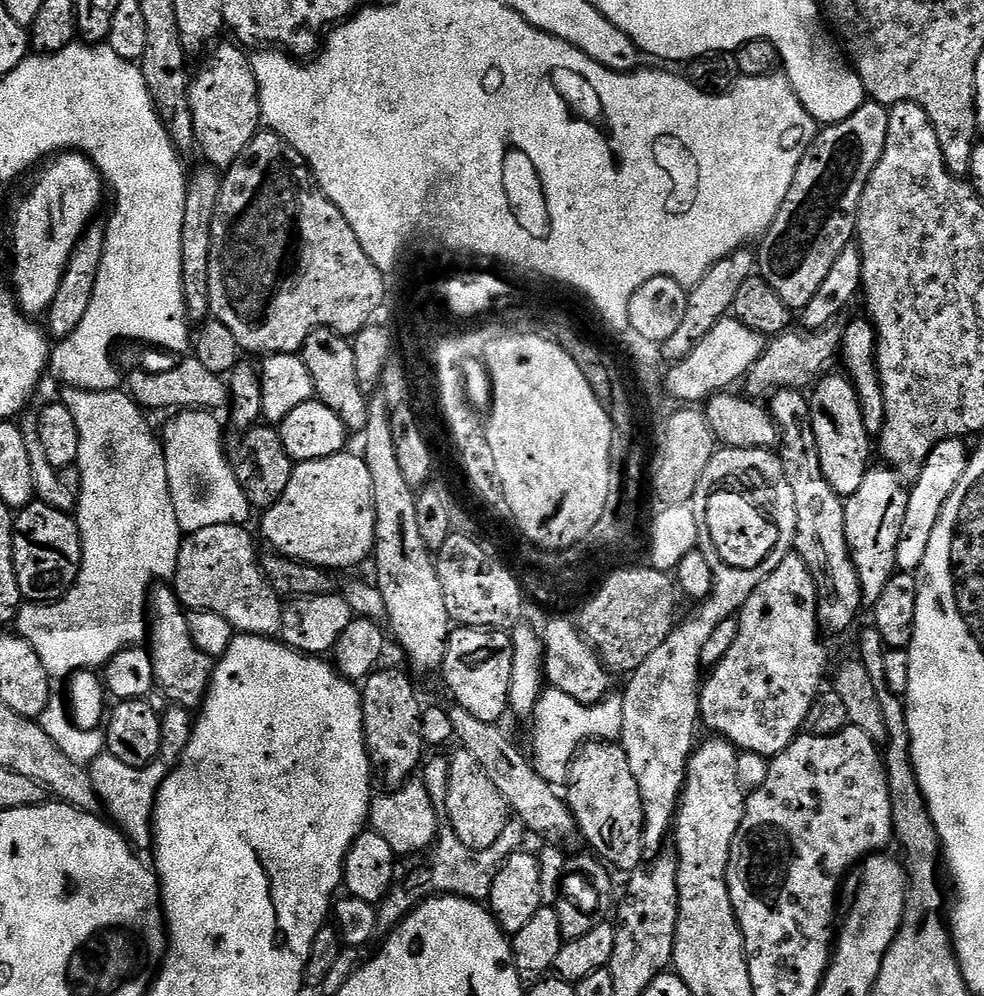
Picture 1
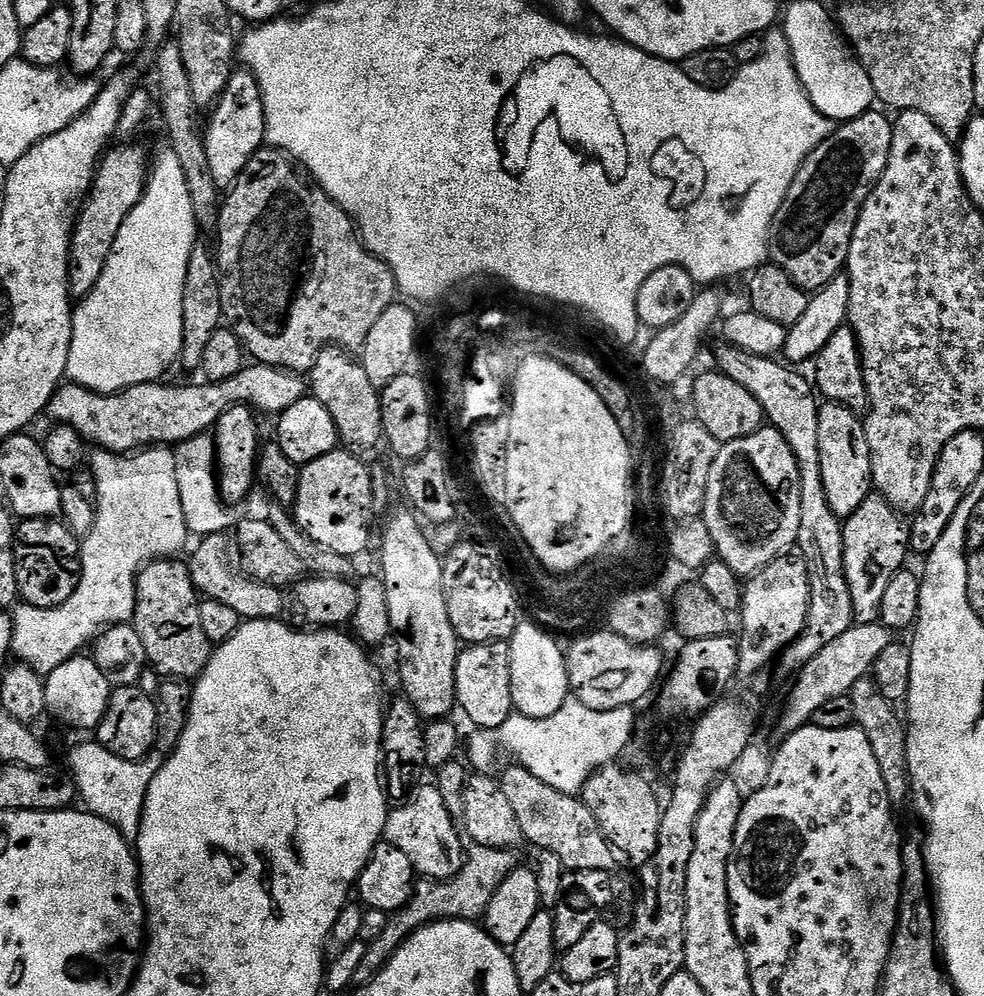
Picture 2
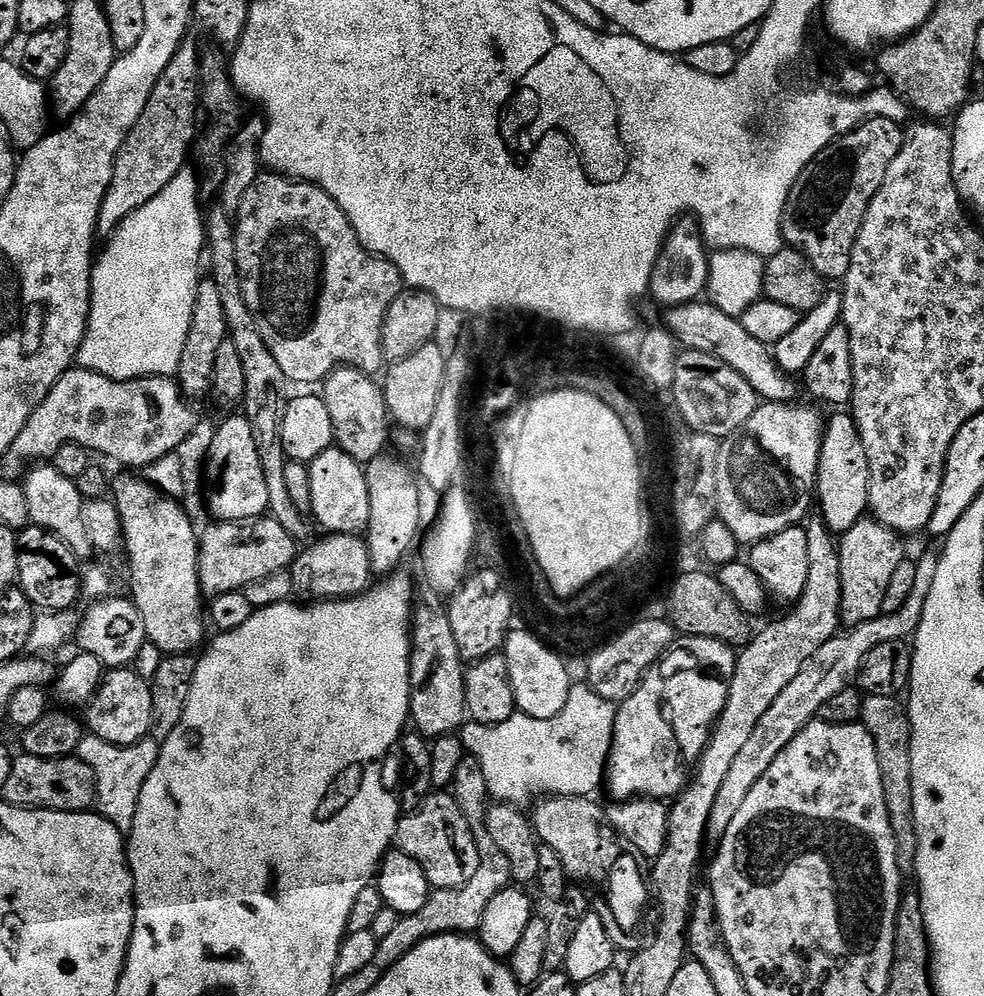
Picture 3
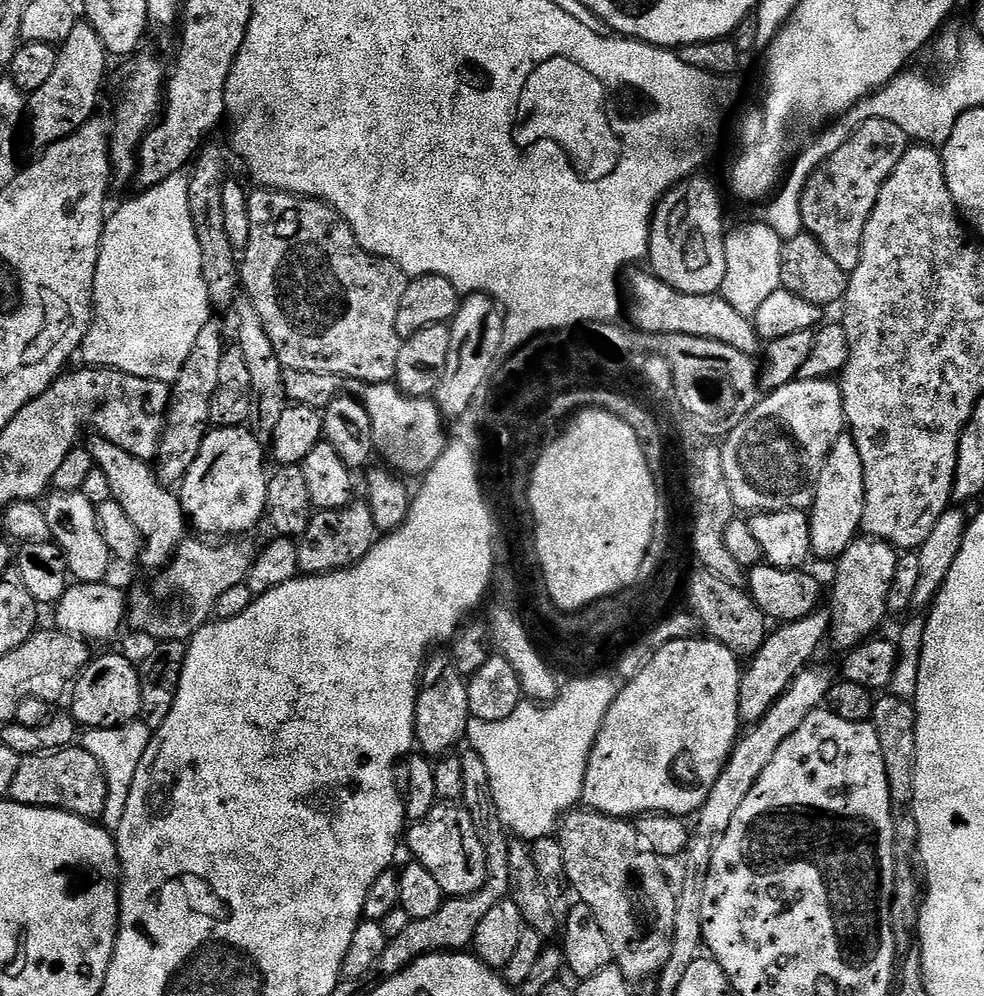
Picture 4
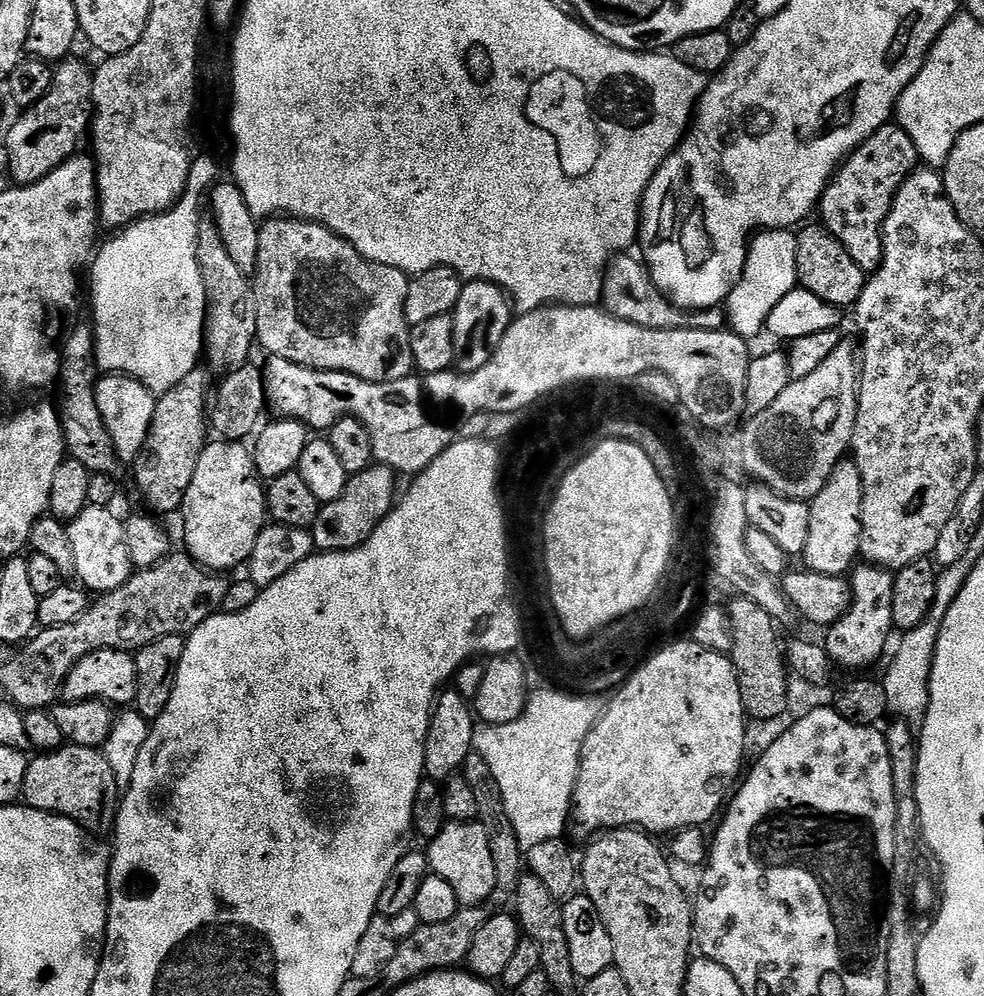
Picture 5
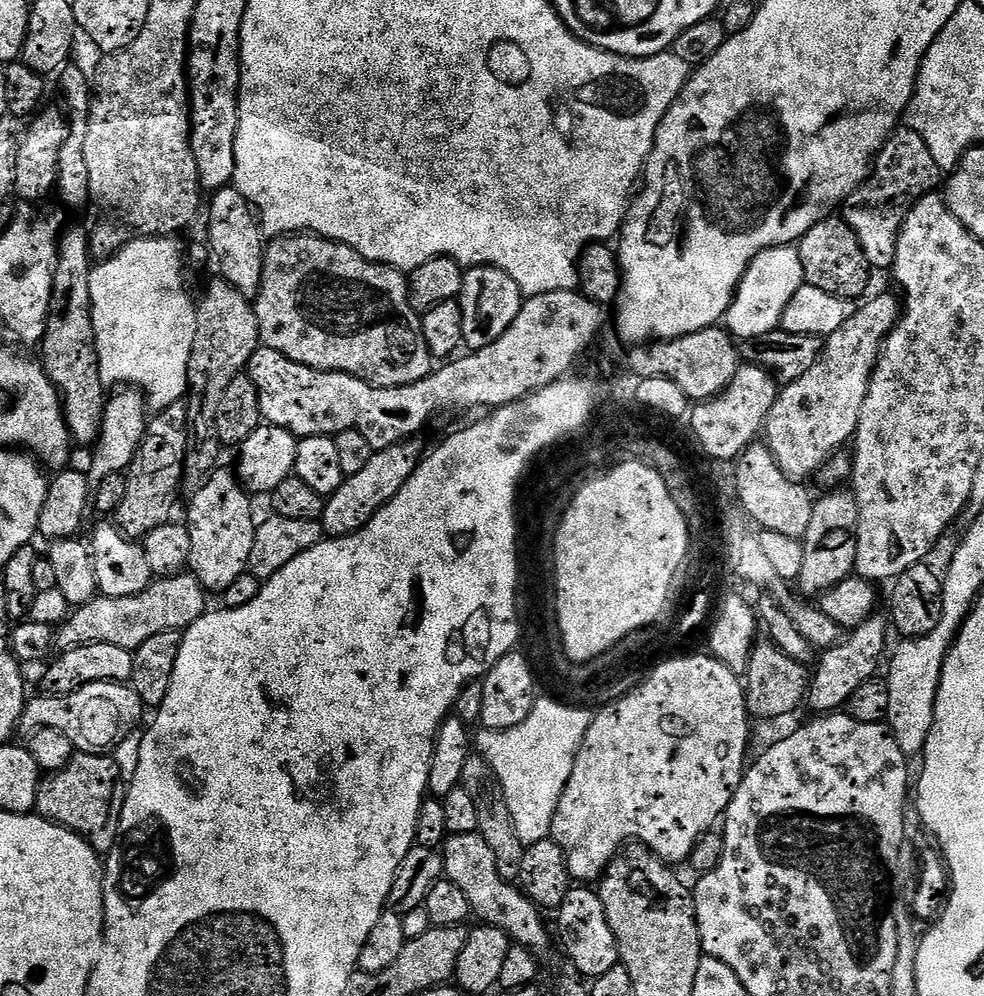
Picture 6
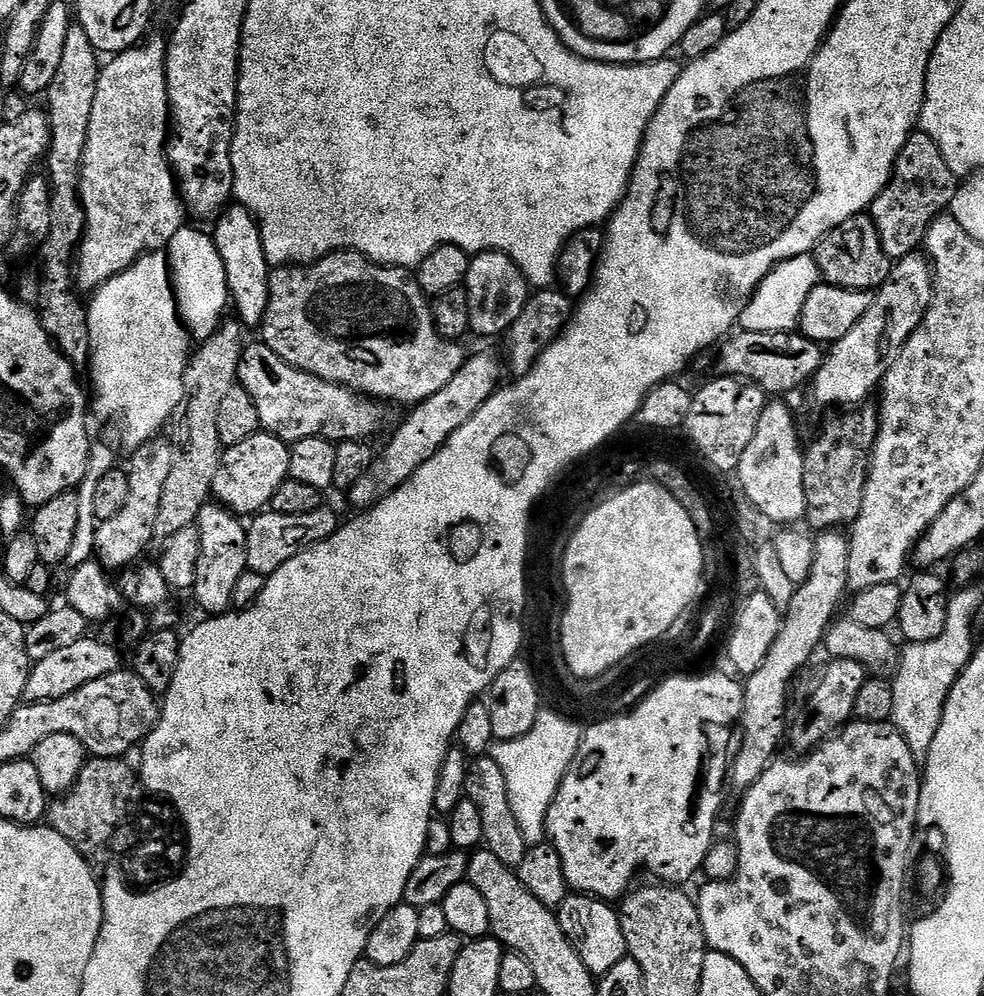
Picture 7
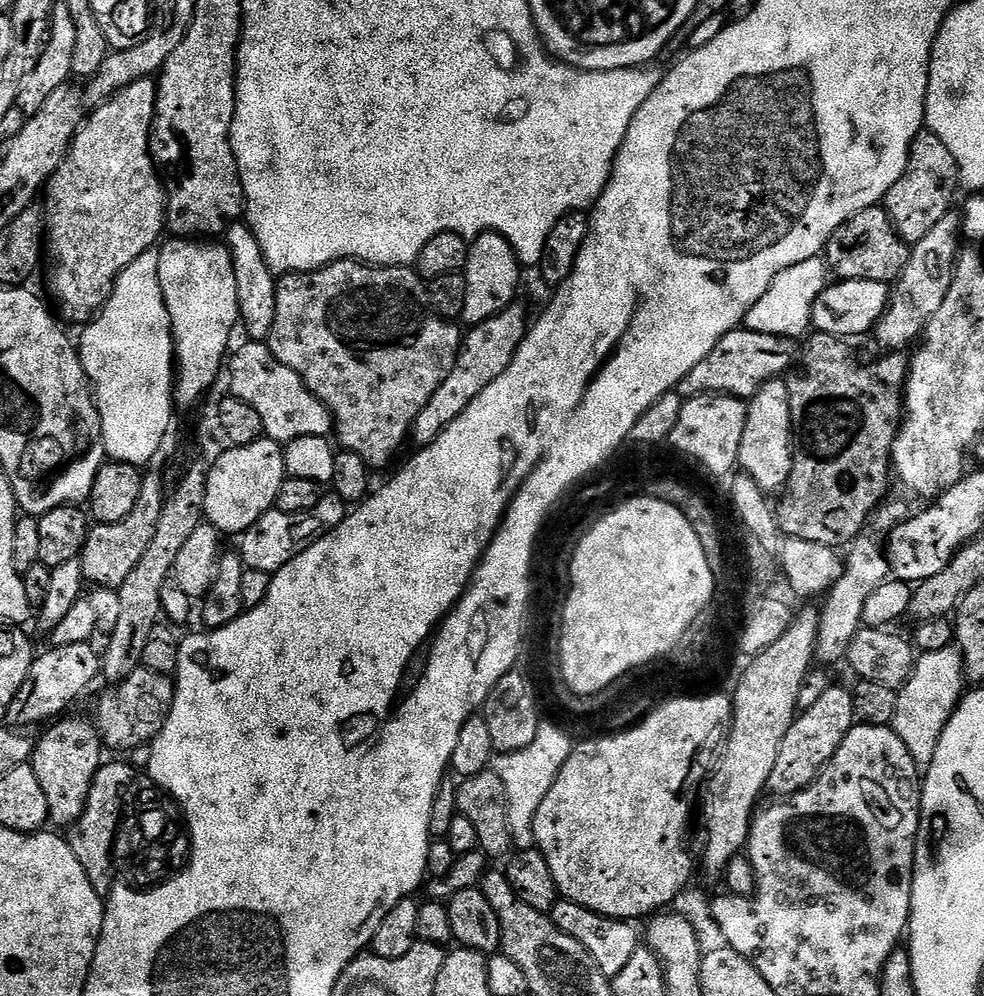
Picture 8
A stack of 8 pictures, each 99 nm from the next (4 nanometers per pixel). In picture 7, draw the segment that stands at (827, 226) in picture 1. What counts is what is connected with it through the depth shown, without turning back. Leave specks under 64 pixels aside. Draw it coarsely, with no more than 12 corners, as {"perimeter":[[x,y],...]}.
{"perimeter":[[925,132],[908,137],[870,215],[901,260],[952,207],[958,177]]}

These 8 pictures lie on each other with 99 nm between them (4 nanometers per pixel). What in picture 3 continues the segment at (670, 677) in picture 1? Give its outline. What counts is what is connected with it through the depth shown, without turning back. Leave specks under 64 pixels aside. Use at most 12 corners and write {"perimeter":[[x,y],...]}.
{"perimeter":[[761,403],[720,440],[716,515],[741,546],[813,507],[826,420]]}

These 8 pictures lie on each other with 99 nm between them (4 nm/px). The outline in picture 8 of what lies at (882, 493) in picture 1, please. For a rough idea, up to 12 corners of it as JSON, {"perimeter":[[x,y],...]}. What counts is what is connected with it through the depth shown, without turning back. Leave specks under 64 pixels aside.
{"perimeter":[[837,686],[782,738],[767,791],[809,788],[857,723]]}

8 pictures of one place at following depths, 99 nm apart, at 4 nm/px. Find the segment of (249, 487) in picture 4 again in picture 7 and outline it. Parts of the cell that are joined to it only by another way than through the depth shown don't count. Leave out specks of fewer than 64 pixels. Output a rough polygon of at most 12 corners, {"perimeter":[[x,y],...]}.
{"perimeter":[[219,502],[200,511],[191,588],[209,617],[232,608],[248,571],[245,521]]}

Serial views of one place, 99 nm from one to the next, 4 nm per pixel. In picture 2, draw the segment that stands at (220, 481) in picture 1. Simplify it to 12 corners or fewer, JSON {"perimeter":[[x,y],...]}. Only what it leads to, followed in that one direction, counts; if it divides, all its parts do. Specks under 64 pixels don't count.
{"perimeter":[[204,433],[174,454],[191,535],[221,535],[247,519],[225,506],[216,483],[216,441]]}

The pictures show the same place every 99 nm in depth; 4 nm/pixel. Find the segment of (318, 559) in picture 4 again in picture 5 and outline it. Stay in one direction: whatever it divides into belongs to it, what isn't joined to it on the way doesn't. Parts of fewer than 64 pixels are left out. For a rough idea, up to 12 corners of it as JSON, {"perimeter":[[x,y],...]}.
{"perimeter":[[376,462],[349,476],[312,527],[322,552],[362,546],[398,499]]}

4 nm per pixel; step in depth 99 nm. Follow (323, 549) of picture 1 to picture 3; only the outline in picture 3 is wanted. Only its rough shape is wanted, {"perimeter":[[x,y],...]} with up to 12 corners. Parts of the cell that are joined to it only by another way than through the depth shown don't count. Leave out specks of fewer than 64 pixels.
{"perimeter":[[335,446],[308,465],[311,515],[360,534],[370,496],[361,464]]}

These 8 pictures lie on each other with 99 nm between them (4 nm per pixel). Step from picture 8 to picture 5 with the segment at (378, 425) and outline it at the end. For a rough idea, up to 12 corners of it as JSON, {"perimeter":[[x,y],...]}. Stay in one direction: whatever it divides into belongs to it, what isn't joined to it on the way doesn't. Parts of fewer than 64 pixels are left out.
{"perimeter":[[315,220],[260,224],[268,356],[413,375],[409,273]]}

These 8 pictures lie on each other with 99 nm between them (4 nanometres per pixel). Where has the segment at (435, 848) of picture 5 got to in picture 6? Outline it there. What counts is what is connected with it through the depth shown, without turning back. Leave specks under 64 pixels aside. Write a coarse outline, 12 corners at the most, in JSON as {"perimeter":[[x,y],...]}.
{"perimeter":[[479,832],[449,835],[446,879],[483,923],[547,950],[541,909]]}

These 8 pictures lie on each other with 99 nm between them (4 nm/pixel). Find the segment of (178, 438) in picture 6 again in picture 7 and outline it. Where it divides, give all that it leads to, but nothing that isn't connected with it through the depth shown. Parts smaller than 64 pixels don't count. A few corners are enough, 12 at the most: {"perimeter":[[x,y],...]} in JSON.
{"perimeter":[[171,439],[135,449],[130,498],[95,526],[95,559],[127,570],[153,547]]}

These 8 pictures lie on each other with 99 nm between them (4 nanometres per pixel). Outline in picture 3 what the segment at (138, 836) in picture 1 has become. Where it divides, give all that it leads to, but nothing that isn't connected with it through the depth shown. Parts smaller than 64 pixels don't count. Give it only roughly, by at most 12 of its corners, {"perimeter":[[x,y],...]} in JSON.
{"perimeter":[[86,734],[76,755],[96,779],[95,811],[127,834],[160,753]]}

